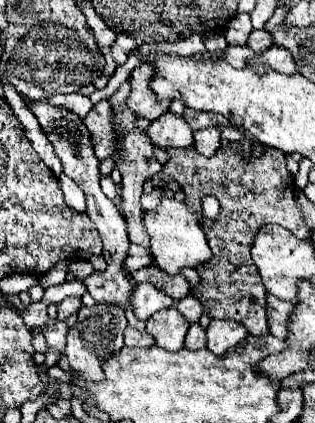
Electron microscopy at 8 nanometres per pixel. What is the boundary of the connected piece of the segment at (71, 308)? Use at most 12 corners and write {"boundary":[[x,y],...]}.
{"boundary":[[64,298],[56,320],[66,320],[82,306],[80,298]]}

